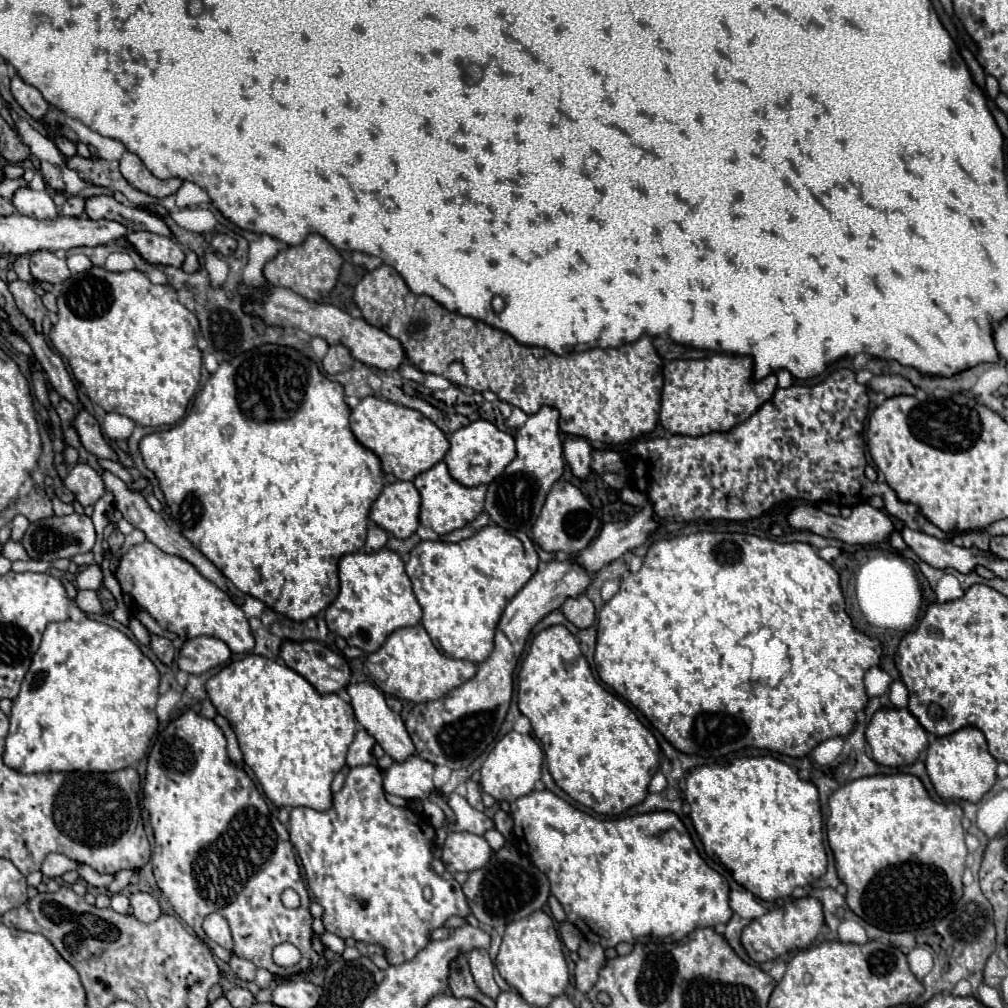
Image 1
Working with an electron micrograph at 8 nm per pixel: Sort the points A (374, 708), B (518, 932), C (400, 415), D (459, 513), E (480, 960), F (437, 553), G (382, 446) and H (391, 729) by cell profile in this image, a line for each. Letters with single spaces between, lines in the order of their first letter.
A H
B
C G
D
E
F

